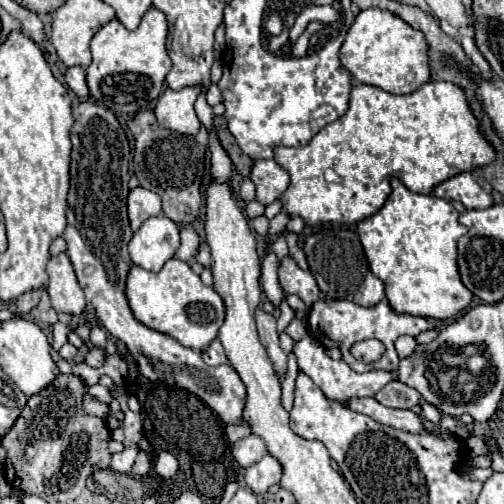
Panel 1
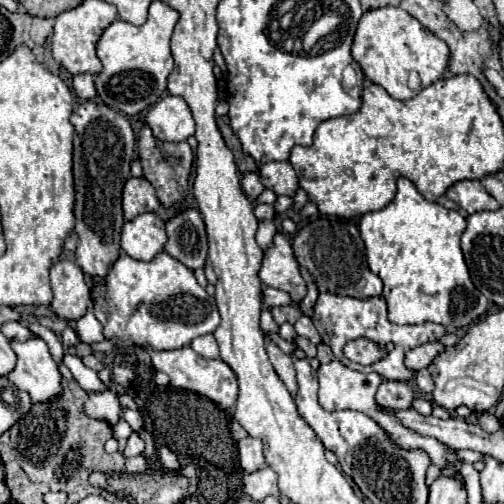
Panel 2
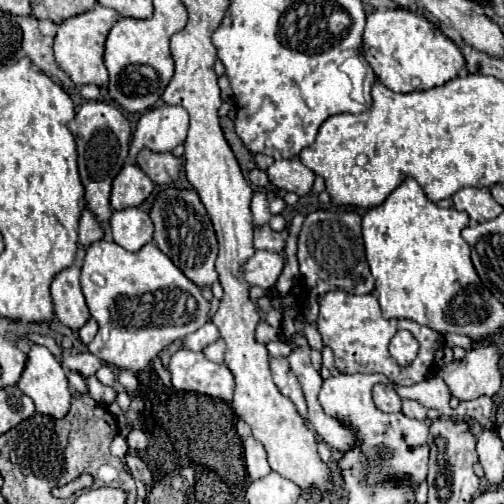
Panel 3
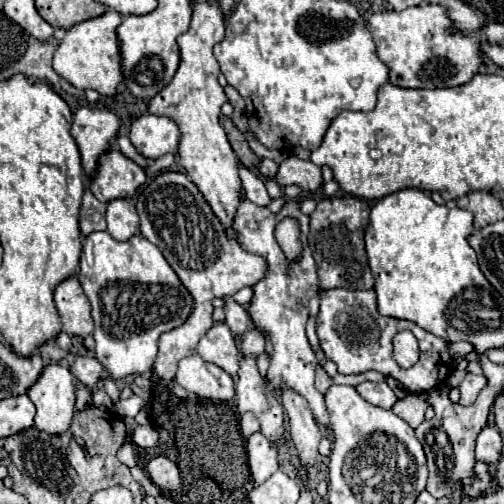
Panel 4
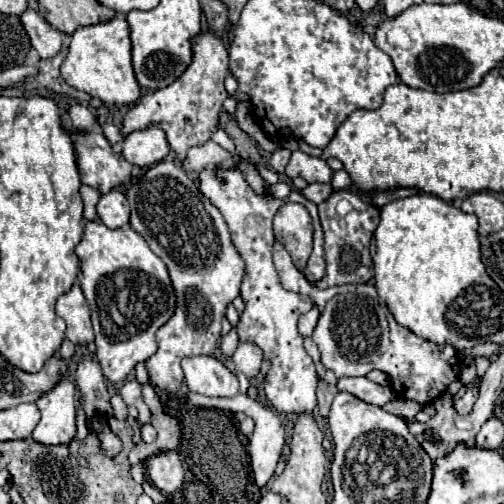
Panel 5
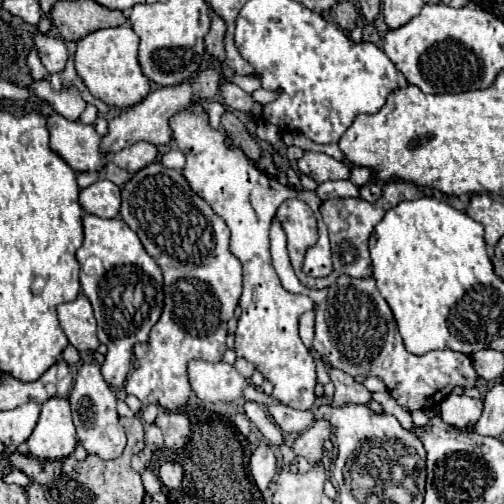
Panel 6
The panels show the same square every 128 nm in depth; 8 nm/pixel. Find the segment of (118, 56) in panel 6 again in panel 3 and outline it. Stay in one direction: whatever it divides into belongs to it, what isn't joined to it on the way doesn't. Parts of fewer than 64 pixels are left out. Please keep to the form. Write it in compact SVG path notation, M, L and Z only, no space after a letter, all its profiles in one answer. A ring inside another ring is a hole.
M96 4L92 10L82 12L78 16L72 16L58 24L58 34L54 38L54 56L58 66L72 78L74 84L96 84L102 86L108 82L108 72L102 60L104 54L104 40L110 32L110 28L118 20L118 12L114 8L106 8L102 4Z

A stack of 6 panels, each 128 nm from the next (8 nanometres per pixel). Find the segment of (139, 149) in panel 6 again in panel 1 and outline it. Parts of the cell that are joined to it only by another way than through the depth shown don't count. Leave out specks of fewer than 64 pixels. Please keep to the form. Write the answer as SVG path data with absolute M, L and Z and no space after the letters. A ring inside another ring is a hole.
M186 86L180 90L168 88L164 94L160 94L154 108L160 126L176 130L180 134L198 134L200 120L196 116L194 102L200 92L200 86Z

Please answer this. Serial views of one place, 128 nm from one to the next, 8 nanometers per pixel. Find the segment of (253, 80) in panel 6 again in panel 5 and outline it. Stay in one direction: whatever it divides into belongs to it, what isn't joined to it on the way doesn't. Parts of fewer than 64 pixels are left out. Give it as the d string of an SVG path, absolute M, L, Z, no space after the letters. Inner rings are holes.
M200 32L192 38L192 64L184 70L180 78L176 78L170 86L150 92L140 98L136 106L128 110L124 116L122 134L130 134L140 128L148 128L152 124L160 126L166 132L168 144L174 150L180 162L186 160L186 152L192 146L202 146L210 142L212 134L218 128L218 114L222 110L222 102L228 98L224 88L224 78L228 76L228 50L220 36L214 32Z

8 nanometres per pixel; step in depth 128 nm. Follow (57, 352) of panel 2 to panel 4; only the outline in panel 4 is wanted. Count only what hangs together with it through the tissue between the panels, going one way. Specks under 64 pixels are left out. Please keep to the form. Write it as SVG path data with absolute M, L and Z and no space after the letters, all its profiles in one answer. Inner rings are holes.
M78 356L70 370L84 386L96 386L96 382L102 378L102 372L104 372L102 364L90 356Z

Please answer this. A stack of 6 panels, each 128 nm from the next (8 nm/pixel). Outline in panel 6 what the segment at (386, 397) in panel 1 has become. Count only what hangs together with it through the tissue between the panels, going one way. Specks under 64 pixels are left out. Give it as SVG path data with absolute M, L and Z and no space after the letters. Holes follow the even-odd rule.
M328 366L328 374L336 386L332 406L340 406L344 402L352 402L352 404L370 404L372 402L372 392L366 390L364 384L356 382L350 374L342 370L334 370L330 366Z

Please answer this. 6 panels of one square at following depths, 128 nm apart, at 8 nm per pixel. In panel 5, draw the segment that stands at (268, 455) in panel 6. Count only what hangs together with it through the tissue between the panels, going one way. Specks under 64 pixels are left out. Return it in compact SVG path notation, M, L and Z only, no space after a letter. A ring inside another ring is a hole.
M190 392L190 394L188 394L188 401L190 401L191 405L201 408L244 410L246 416L254 418L256 428L254 428L254 434L249 437L248 454L250 456L250 466L254 475L254 480L256 480L256 484L258 484L260 488L264 488L264 486L268 484L268 480L272 478L272 474L274 474L274 470L276 470L276 464L278 464L278 460L280 460L282 448L284 448L284 428L282 428L282 420L280 420L272 410L262 408L256 400L248 398L246 394L238 394L238 396L234 396L234 398L208 398L208 396Z

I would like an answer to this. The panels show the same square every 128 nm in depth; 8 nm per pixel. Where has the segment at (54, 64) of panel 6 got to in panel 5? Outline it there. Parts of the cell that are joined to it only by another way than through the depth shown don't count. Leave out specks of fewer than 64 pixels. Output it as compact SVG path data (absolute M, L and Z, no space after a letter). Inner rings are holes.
M24 10L20 14L20 22L26 34L30 36L32 46L42 58L52 58L60 50L62 34L56 28L52 28L36 10Z

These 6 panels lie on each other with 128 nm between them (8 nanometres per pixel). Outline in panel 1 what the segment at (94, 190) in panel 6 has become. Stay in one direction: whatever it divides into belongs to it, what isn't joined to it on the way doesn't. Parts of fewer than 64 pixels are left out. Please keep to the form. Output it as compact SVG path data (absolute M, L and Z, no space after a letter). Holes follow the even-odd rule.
M166 216L148 218L138 232L134 232L128 252L136 266L160 272L160 268L174 258L176 248L180 246L180 228Z

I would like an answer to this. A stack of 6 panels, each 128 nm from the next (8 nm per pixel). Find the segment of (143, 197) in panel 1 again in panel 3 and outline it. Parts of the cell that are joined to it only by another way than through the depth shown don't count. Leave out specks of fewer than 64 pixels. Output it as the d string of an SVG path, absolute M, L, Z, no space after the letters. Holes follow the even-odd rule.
M124 164L122 172L114 180L110 204L114 210L140 206L152 194L152 190L154 190L152 180L138 166Z

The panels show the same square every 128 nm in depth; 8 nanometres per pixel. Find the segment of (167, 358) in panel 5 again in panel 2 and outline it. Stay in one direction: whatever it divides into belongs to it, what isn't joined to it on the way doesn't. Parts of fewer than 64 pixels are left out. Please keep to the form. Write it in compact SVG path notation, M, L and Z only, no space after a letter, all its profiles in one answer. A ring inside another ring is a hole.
M186 210L166 222L168 244L166 252L180 260L190 270L202 268L206 264L208 240L204 230L204 220L198 210ZM280 232L274 238L274 246L264 252L264 262L258 276L262 284L288 292L296 302L302 302L308 292L306 282L300 276L300 270L292 252L292 244L288 236Z

